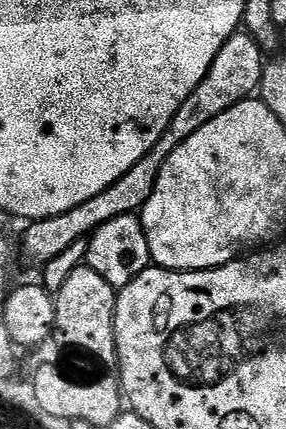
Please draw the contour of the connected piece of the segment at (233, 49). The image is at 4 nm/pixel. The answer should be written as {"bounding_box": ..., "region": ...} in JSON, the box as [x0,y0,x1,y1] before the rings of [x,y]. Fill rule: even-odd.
{"bounding_box":[23,31,265,263],"region":[[[240,31],[234,33],[221,47],[217,53],[217,58],[213,61],[212,67],[206,72],[205,79],[197,85],[197,90],[189,95],[187,100],[177,109],[177,114],[173,115],[169,126],[165,129],[165,134],[154,144],[153,150],[145,155],[145,159],[139,160],[133,165],[129,172],[121,177],[113,187],[106,188],[101,195],[81,203],[81,207],[73,207],[73,211],[65,211],[61,215],[47,217],[43,221],[33,221],[26,226],[23,233],[23,249],[38,263],[46,263],[57,259],[57,255],[62,255],[73,243],[88,238],[95,229],[111,219],[120,218],[125,214],[136,214],[142,210],[152,194],[156,185],[157,175],[160,174],[161,167],[165,159],[185,141],[193,135],[194,131],[199,131],[201,127],[209,123],[210,119],[215,119],[221,115],[222,111],[227,111],[229,107],[237,103],[248,100],[259,88],[260,79],[263,77],[265,68],[265,57],[263,50],[251,37],[250,33]]]}

